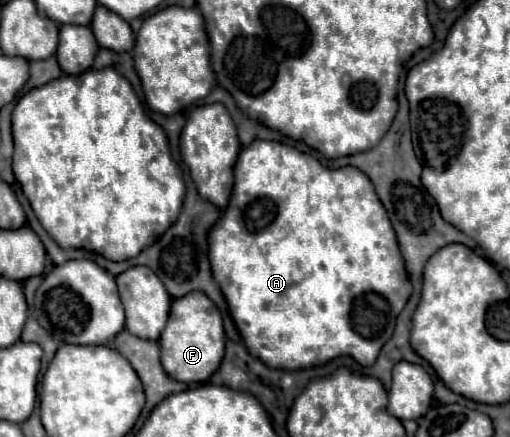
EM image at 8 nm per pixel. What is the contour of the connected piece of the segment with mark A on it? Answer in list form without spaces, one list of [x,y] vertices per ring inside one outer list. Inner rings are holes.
[[[254,140],[250,146],[244,146],[240,150],[240,160],[234,168],[234,188],[232,188],[232,200],[228,202],[228,208],[222,210],[222,216],[214,226],[208,230],[208,260],[214,274],[216,284],[220,284],[220,290],[228,302],[228,310],[234,318],[236,330],[242,336],[248,352],[262,360],[270,368],[280,370],[304,370],[314,366],[324,366],[338,356],[352,356],[362,368],[368,368],[374,364],[380,348],[390,340],[396,324],[396,316],[406,306],[412,284],[410,276],[404,268],[404,258],[398,248],[398,240],[394,234],[394,228],[388,220],[388,214],[384,206],[380,204],[374,186],[370,178],[354,168],[344,166],[330,170],[324,164],[320,164],[312,154],[304,154],[288,144],[274,142],[274,140]]]

